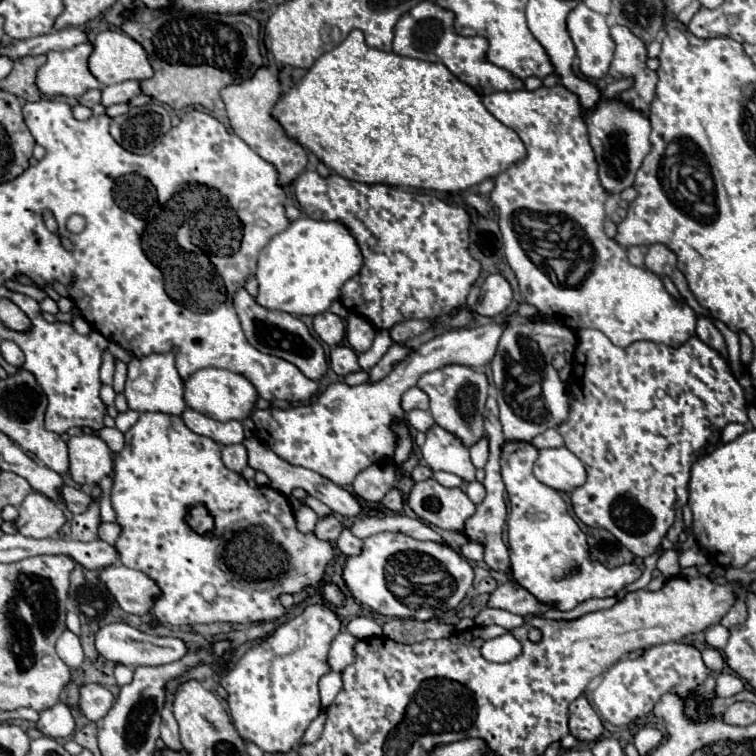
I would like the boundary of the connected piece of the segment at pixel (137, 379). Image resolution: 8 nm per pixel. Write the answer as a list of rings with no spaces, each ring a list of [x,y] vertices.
[[[150,354],[144,358],[132,358],[128,364],[128,380],[124,396],[130,410],[136,412],[164,412],[164,414],[182,414],[186,410],[184,402],[184,382],[178,376],[172,354]]]

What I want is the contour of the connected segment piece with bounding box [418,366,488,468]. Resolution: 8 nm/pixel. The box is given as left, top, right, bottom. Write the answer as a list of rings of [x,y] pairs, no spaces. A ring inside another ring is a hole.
[[[444,366],[440,370],[428,372],[418,380],[418,388],[430,396],[430,412],[440,428],[446,428],[452,436],[458,436],[466,448],[470,448],[470,460],[476,468],[484,468],[488,460],[488,440],[482,438],[482,412],[488,398],[488,380],[484,374],[474,372],[466,366]]]

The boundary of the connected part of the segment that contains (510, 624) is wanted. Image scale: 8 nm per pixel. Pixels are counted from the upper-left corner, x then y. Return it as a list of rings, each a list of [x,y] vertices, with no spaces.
[[[484,608],[476,618],[474,622],[478,626],[490,626],[490,624],[498,624],[506,630],[512,630],[512,628],[518,628],[524,624],[524,618],[518,616],[518,614],[512,614],[512,612],[506,612],[506,610],[500,610],[500,608]]]

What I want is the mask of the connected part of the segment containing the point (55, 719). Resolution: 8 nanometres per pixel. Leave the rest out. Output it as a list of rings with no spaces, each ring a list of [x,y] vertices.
[[[58,702],[56,706],[44,710],[38,720],[38,730],[50,738],[70,738],[76,730],[76,722],[68,704]]]

